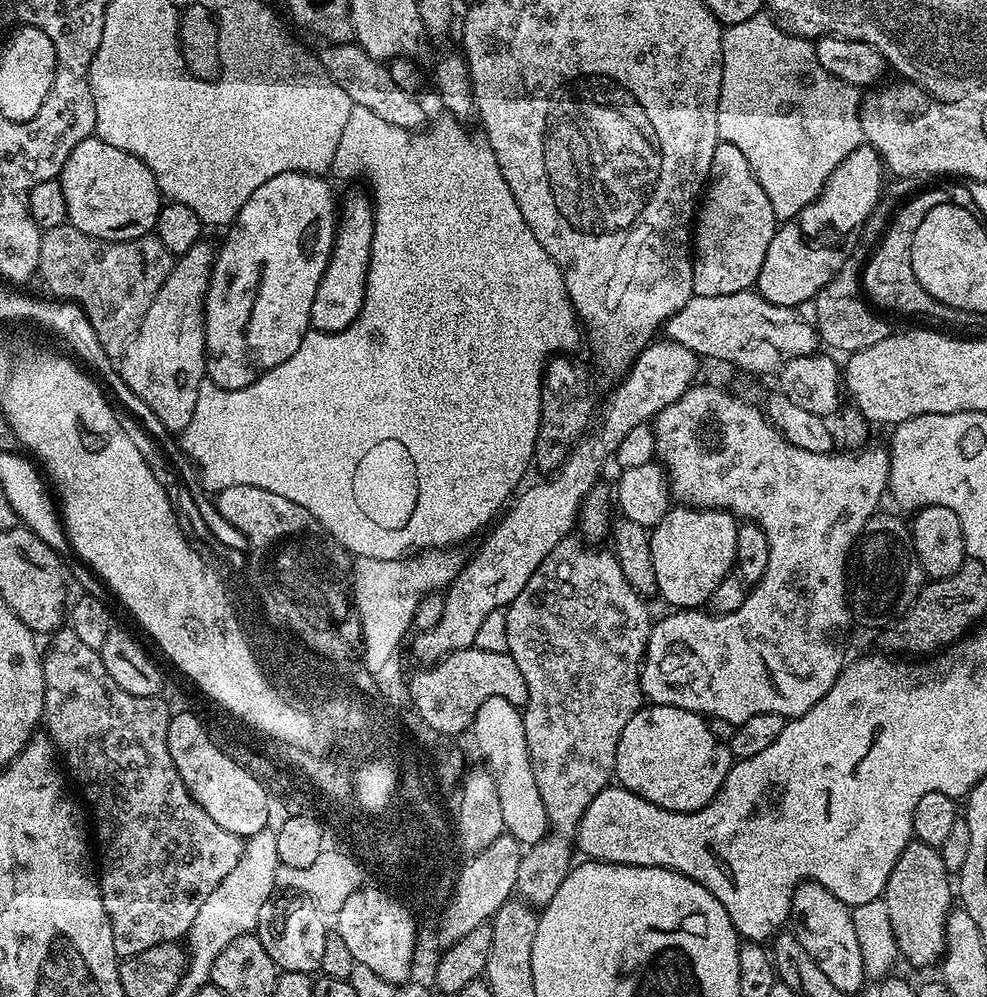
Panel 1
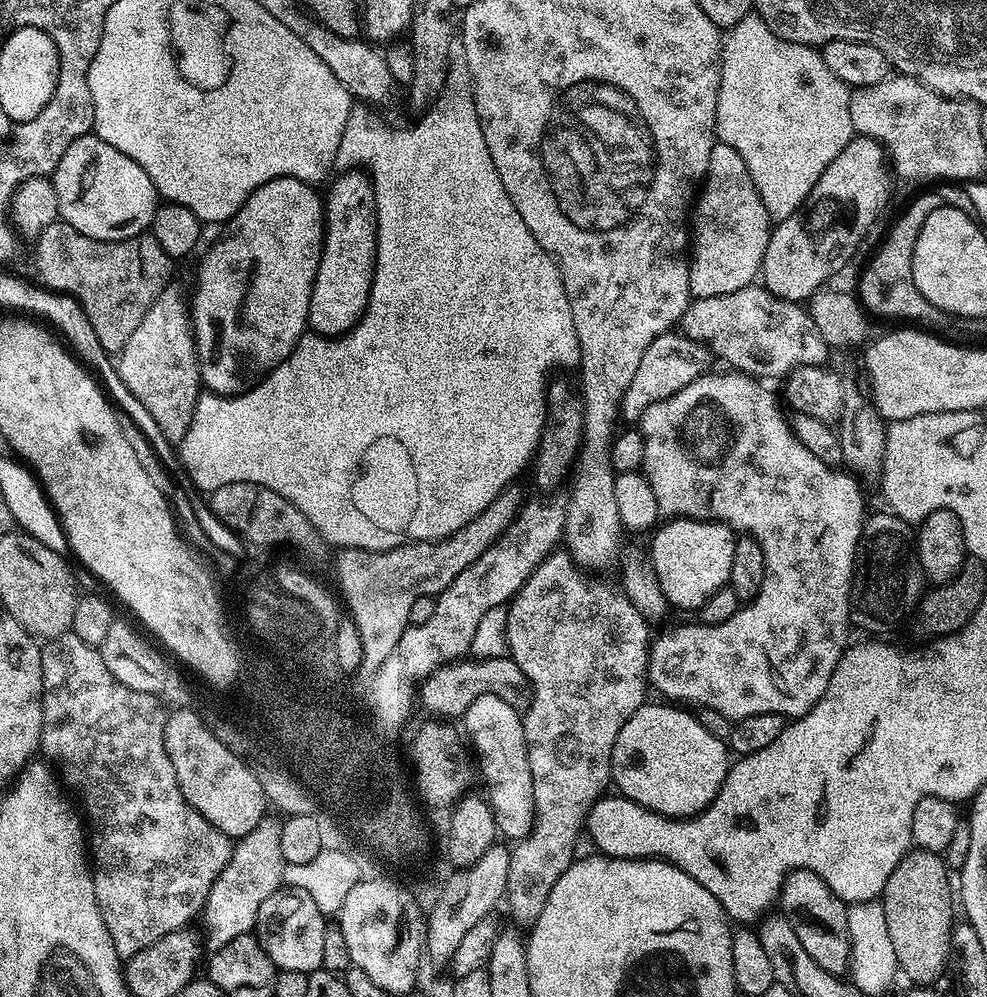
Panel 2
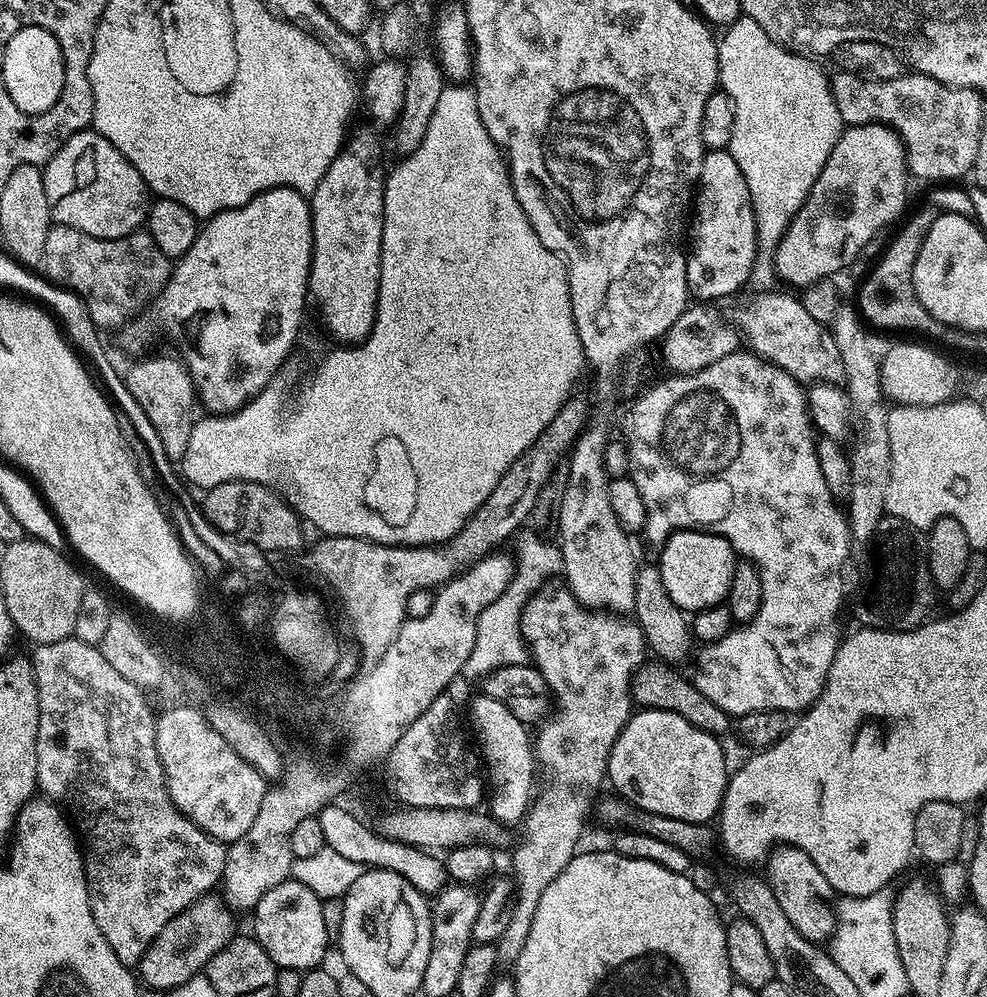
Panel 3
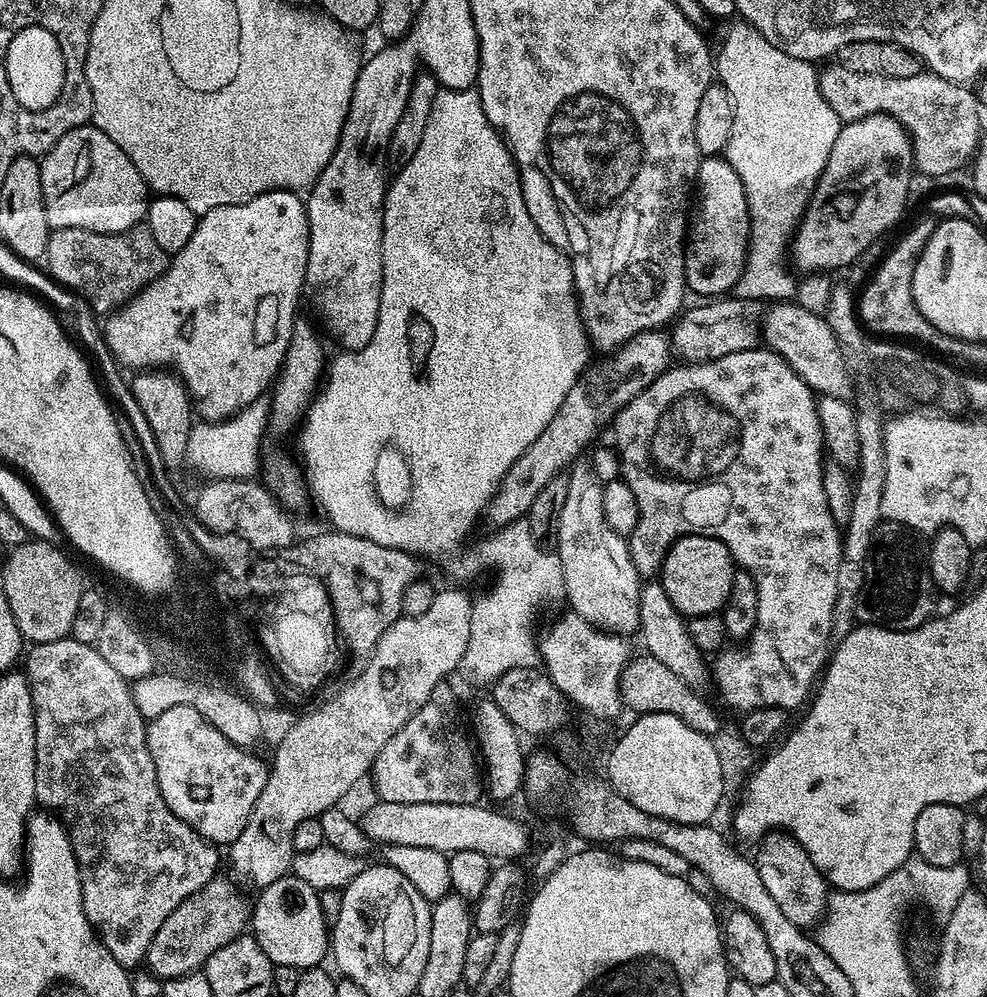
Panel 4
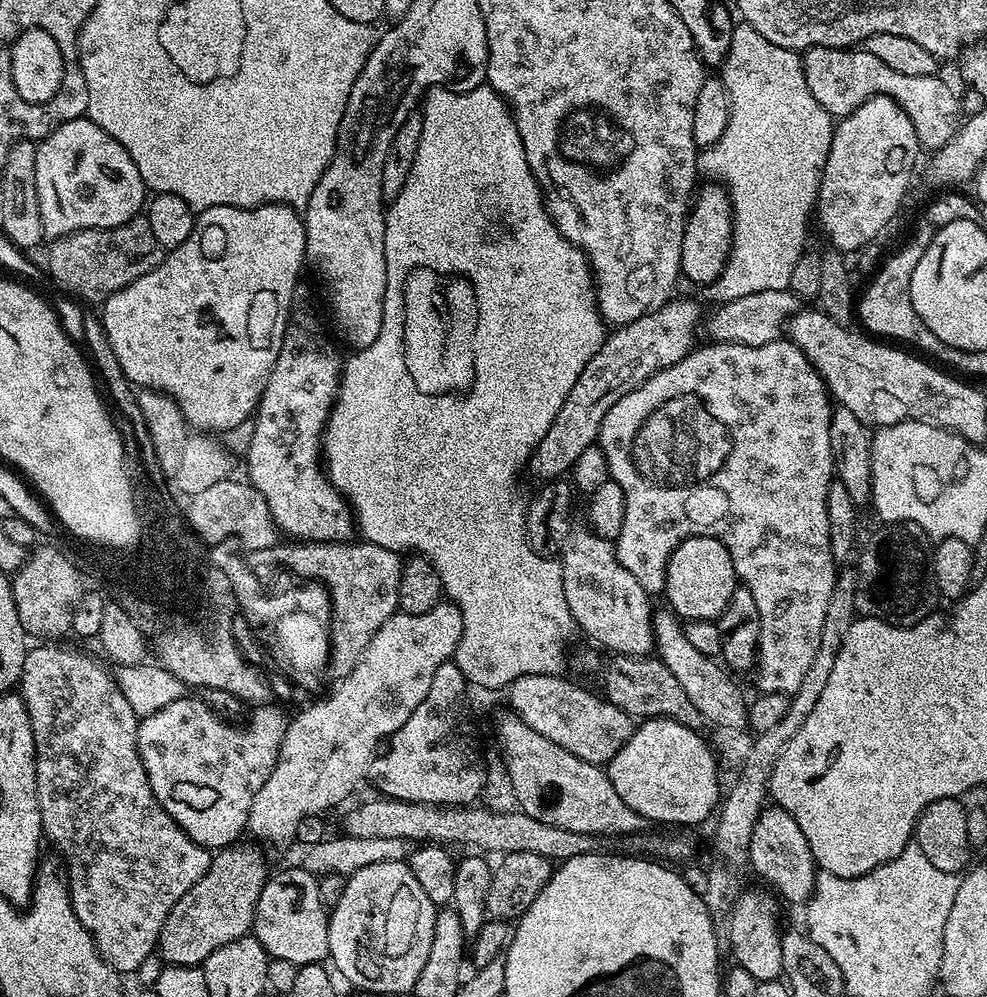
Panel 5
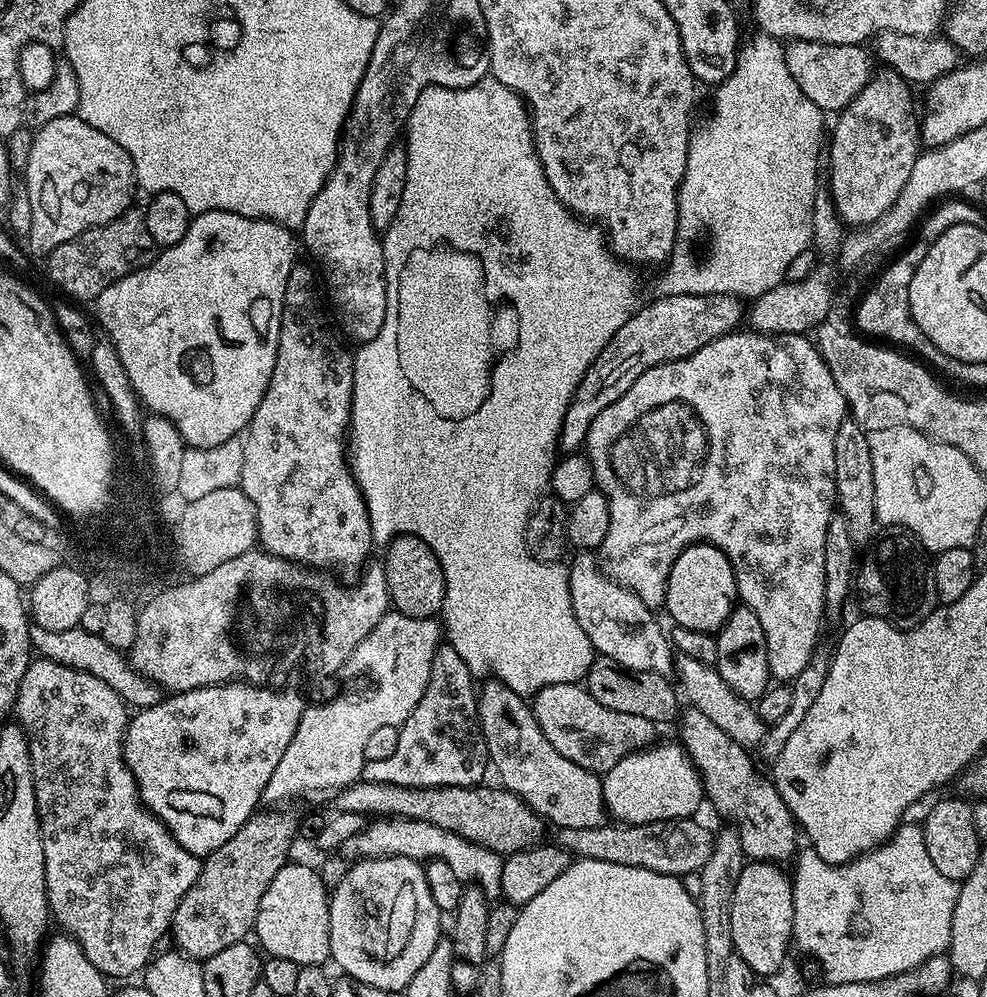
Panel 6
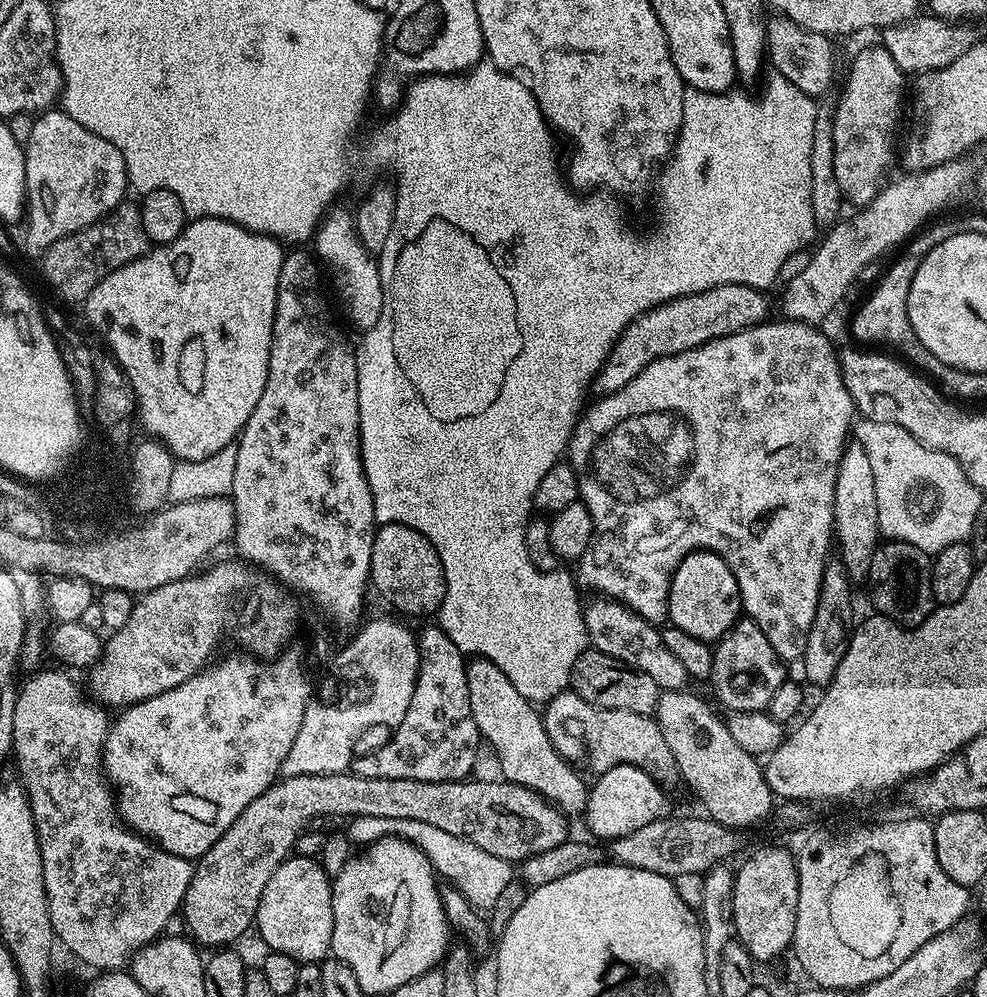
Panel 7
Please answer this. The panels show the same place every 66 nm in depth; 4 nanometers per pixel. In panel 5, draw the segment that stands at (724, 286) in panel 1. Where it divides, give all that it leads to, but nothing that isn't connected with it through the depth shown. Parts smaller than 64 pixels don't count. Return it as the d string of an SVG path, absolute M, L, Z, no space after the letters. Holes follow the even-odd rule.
M708 182L695 193L690 204L688 219L684 222L684 237L682 238L682 254L680 255L680 270L683 279L692 284L703 286L712 284L722 274L724 267L728 265L728 251L732 248L732 203L728 200L728 192L718 182Z

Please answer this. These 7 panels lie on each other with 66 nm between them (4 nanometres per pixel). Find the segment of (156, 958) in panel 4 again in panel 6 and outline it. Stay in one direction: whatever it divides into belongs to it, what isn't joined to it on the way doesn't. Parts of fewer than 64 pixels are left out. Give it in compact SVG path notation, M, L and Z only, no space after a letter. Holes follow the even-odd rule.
M284 810L264 811L253 812L250 819L242 826L242 830L238 830L238 834L230 838L230 842L222 842L218 850L203 857L194 886L190 886L186 894L182 894L182 902L178 902L178 910L174 910L172 915L170 940L176 943L173 945L184 955L201 962L206 961L214 954L218 954L218 950L226 950L226 946L241 943L247 937L244 935L247 932L249 935L255 929L262 894L266 894L266 886L274 882L274 874L278 874L278 870L282 870L282 866L289 863L288 851L292 848L292 839L298 836L297 814L280 812Z

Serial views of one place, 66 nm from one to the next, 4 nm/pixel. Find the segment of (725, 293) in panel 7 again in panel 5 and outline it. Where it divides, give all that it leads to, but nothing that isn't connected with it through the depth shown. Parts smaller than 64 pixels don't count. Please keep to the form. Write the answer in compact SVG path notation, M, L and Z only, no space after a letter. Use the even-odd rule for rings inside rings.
M673 298L658 310L647 312L629 324L619 325L609 331L604 344L586 362L578 382L566 394L566 402L562 402L562 410L554 414L554 422L550 422L550 430L538 442L528 460L527 471L537 476L537 481L547 482L571 473L572 467L582 458L582 450L600 439L602 418L606 418L606 410L618 402L630 390L634 390L642 382L646 382L656 372L666 370L697 347L696 331L702 328L702 312L692 300Z

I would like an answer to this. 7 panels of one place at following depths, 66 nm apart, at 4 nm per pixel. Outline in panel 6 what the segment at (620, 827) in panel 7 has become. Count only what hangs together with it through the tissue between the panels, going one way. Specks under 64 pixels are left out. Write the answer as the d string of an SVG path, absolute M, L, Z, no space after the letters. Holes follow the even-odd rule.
M653 743L615 761L603 773L604 800L613 821L622 824L656 823L659 820L692 818L705 803L704 784L683 744Z

